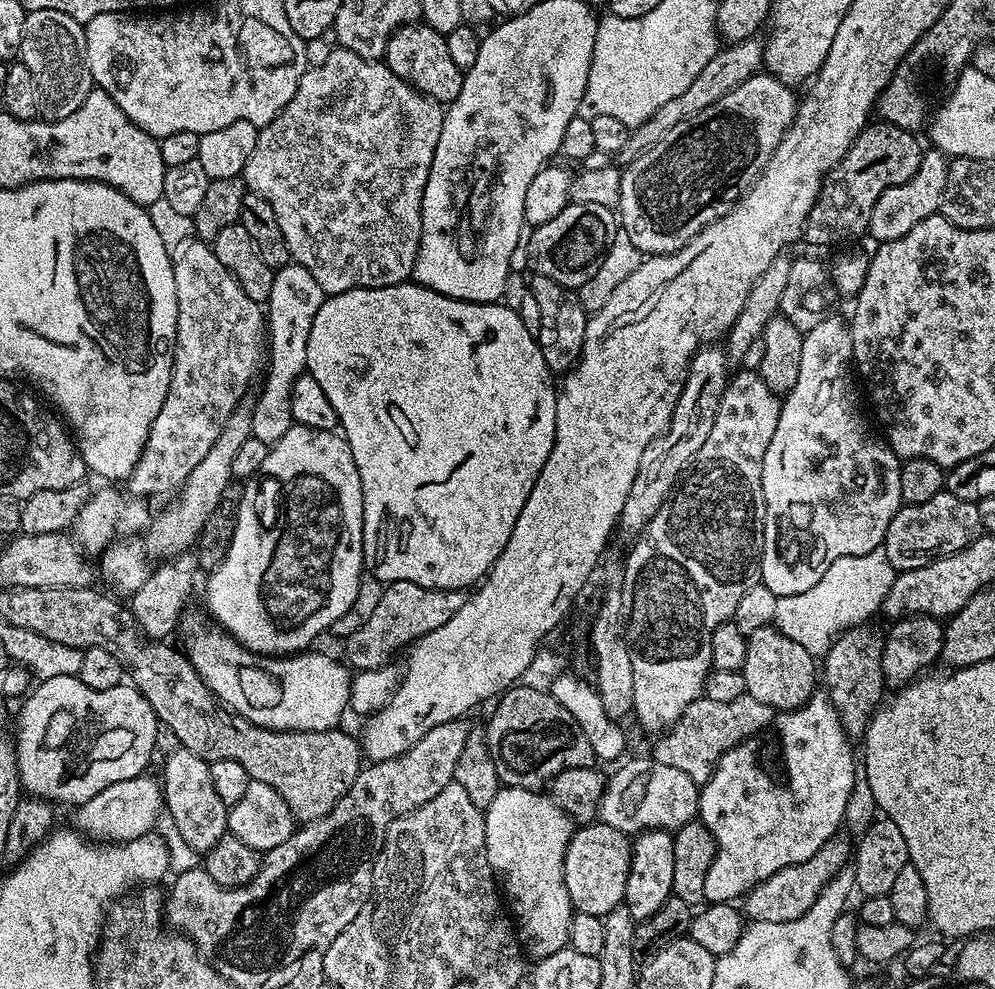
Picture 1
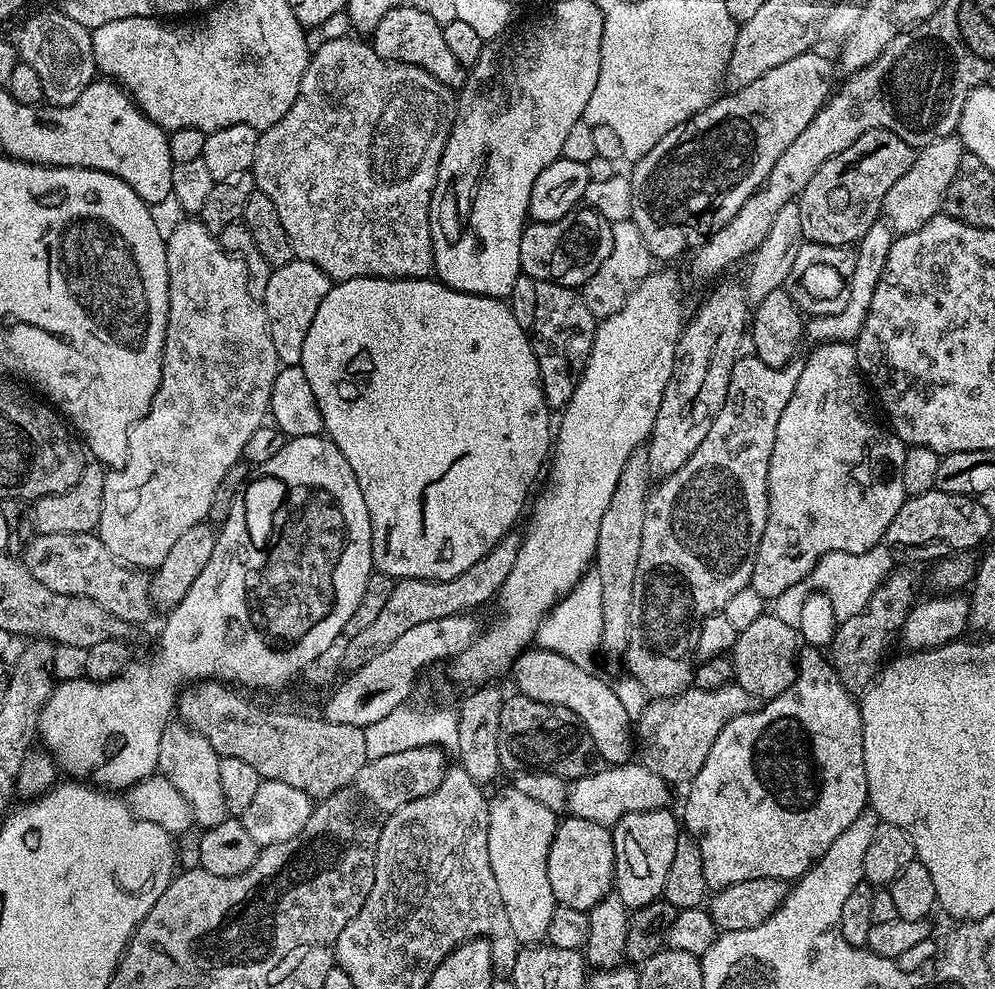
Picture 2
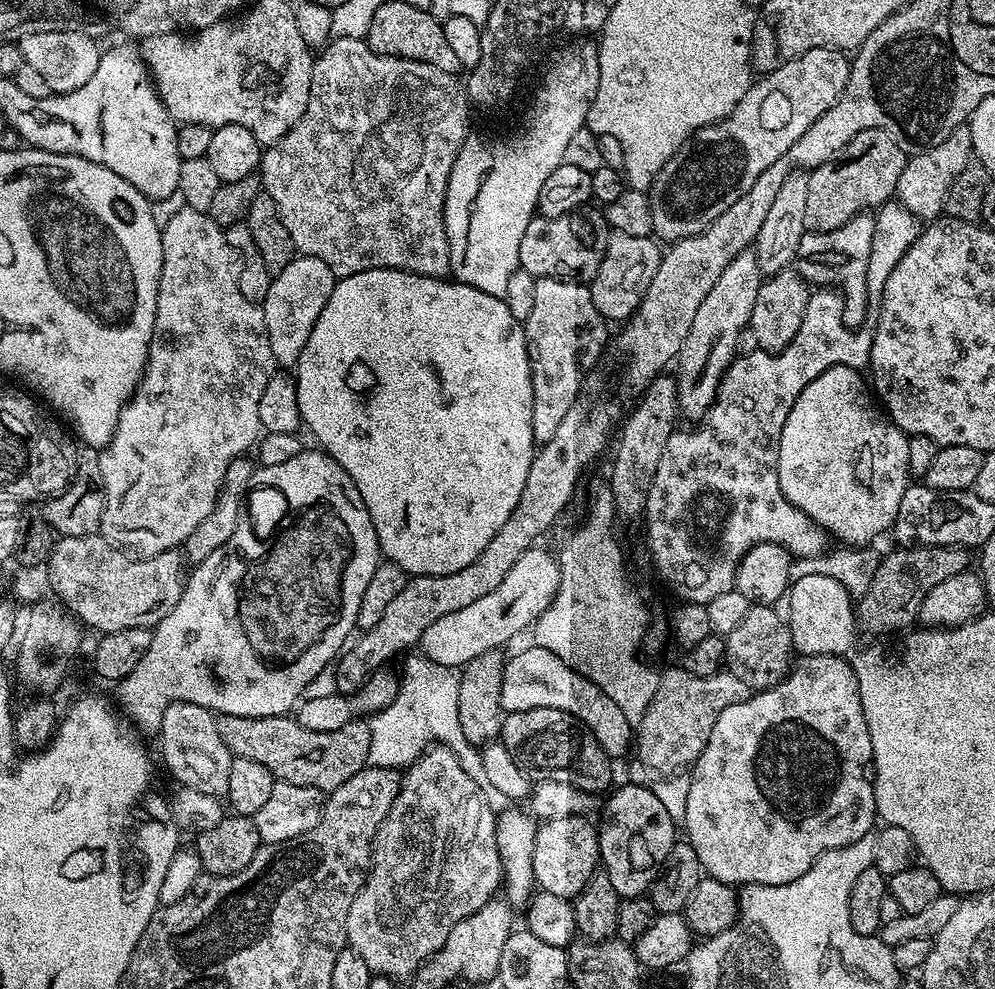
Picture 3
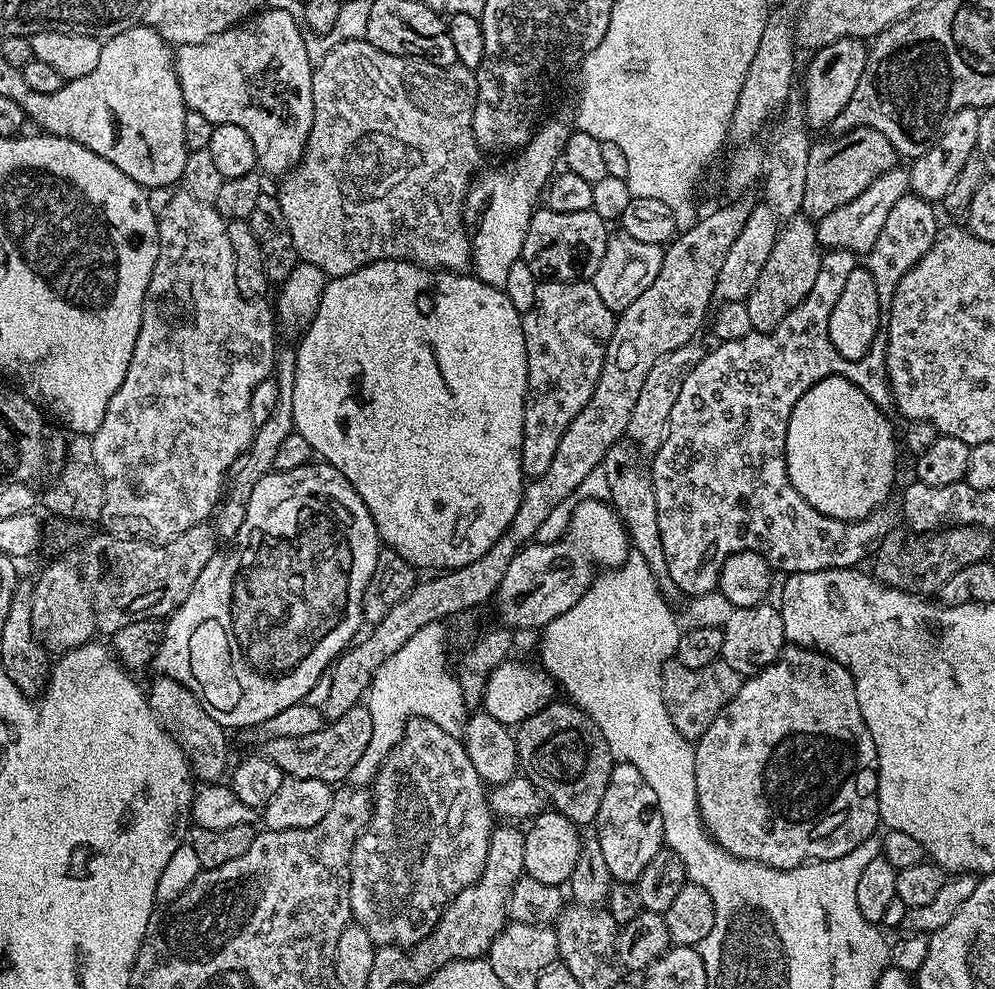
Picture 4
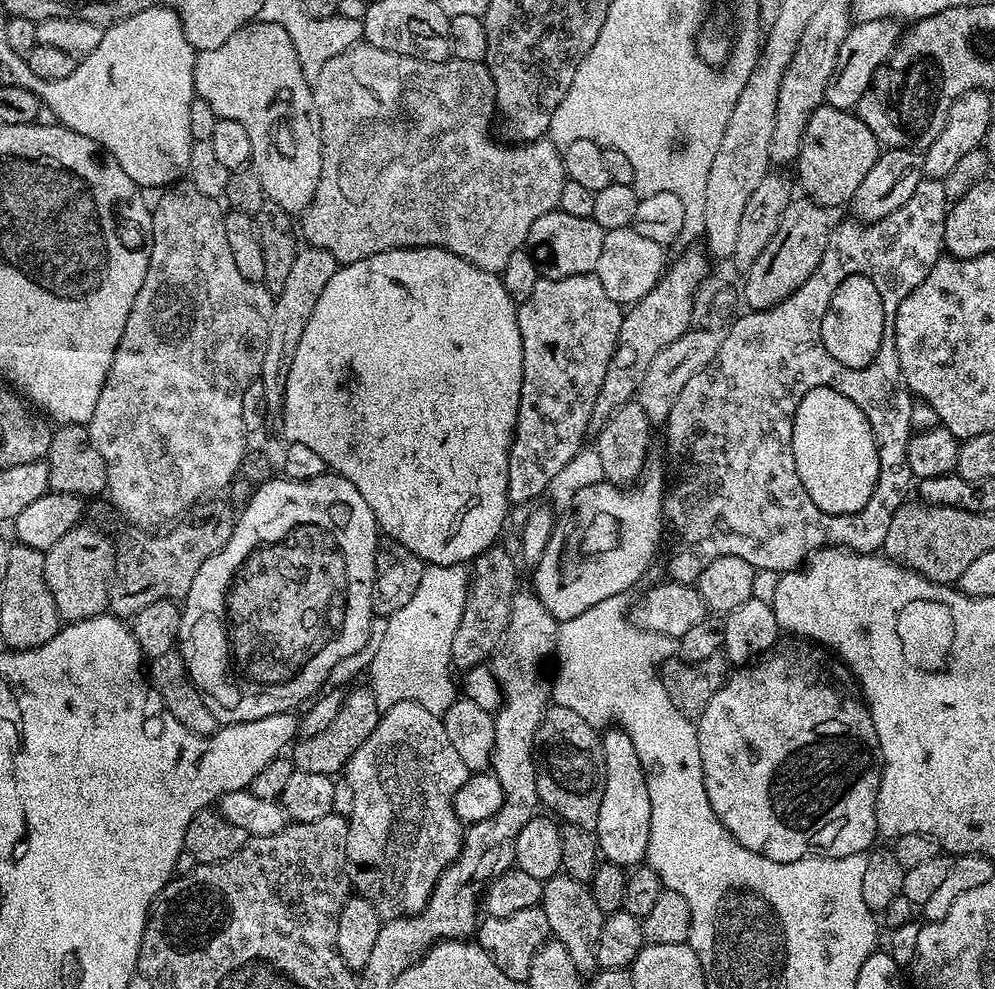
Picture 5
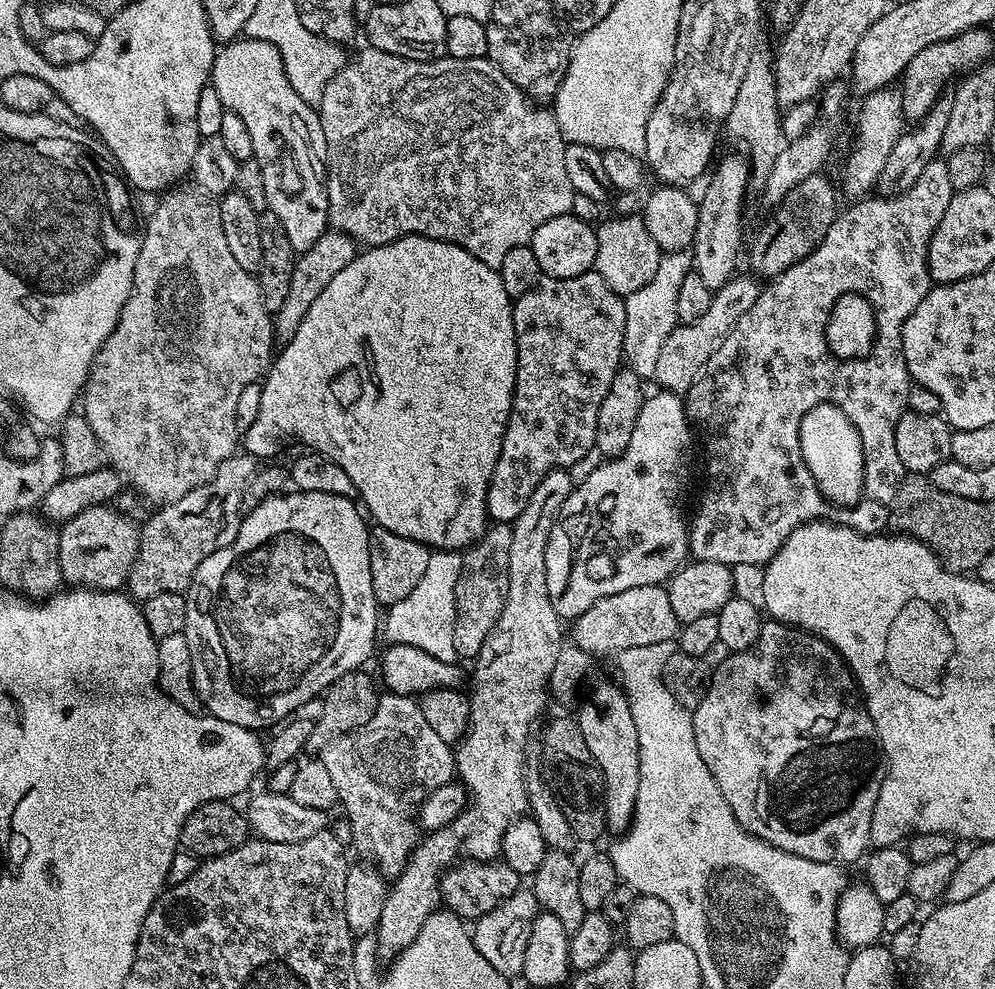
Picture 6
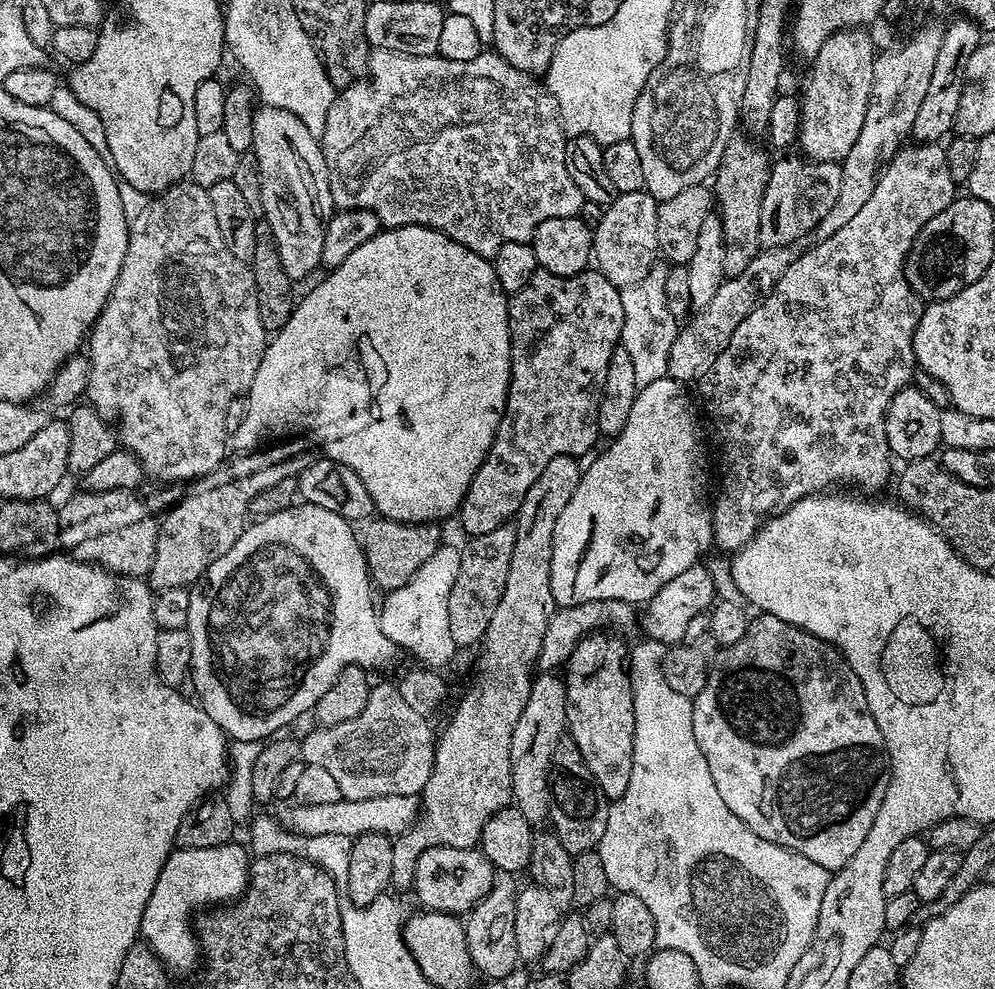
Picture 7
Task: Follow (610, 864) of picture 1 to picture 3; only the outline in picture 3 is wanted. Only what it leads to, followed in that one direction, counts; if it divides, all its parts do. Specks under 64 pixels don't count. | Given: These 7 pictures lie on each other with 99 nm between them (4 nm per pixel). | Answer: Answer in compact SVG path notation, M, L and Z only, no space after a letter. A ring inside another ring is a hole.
M587 815L567 816L566 818L554 818L543 821L537 827L534 838L534 878L539 891L558 894L558 898L572 900L590 882L590 878L596 875L600 864L600 834L595 823L588 821Z

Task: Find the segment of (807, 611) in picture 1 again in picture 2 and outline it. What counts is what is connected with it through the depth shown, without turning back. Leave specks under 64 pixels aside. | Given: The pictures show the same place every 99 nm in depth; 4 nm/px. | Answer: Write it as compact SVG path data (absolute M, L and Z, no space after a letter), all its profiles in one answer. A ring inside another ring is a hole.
M883 542L862 554L831 552L819 560L812 573L804 579L803 584L790 586L790 590L782 590L782 594L776 596L774 614L778 618L782 618L782 622L793 626L799 625L804 597L811 590L830 598L830 606L834 608L837 621L854 618L854 614L858 614L858 610L862 610L866 606L866 602L870 602L874 590L878 590L882 581L892 573L893 567L892 551Z

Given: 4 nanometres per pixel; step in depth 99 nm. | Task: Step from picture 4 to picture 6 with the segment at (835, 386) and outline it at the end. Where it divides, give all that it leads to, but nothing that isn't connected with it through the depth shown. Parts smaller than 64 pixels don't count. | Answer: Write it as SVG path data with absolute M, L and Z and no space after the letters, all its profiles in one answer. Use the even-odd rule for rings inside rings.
M825 402L814 406L805 414L800 423L800 445L802 458L806 458L806 466L818 486L818 490L833 506L851 506L860 503L860 495L864 493L864 447L860 431L850 422L850 418L837 404Z

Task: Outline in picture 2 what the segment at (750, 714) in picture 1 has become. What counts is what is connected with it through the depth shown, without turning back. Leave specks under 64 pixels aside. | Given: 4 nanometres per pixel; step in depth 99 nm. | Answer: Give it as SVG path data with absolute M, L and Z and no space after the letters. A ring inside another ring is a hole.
M735 682L714 690L689 686L679 696L649 699L634 724L639 763L661 776L669 786L687 785L698 770L702 770L702 762L706 762L714 738L718 738L726 722L752 712L756 707L756 696L750 694L750 690L742 690L742 686Z

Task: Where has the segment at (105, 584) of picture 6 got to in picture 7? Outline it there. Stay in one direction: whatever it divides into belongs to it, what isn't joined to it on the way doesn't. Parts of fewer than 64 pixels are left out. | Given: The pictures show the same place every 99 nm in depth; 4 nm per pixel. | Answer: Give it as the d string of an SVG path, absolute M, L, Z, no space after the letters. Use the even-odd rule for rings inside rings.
M80 490L63 505L59 505L60 543L59 547L76 560L84 560L88 564L99 564L102 568L116 573L117 576L147 577L156 553L156 539L160 533L160 525L154 513L148 509L143 499L135 491L106 490L90 492Z

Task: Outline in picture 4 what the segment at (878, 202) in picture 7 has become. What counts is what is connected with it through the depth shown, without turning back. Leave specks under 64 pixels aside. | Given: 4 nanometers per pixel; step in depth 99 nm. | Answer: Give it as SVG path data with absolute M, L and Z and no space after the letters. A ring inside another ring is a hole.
M915 194L903 196L898 198L898 202L894 202L894 210L890 210L890 218L886 218L882 234L878 234L875 246L866 256L866 267L874 278L881 301L891 301L898 282L902 282L904 275L936 241L938 223L936 224L936 212L932 208L935 208L933 201L924 200ZM841 250L825 251L820 257L818 278L814 278L814 290L810 290L810 294L806 294L804 301L798 306L794 306L794 310L790 310L790 314L786 314L786 318L782 318L782 322L778 322L778 326L774 326L774 330L769 332L748 330L745 336L744 333L737 335L735 340L720 340L713 352L712 349L705 351L704 357L692 368L692 373L688 375L686 382L682 382L682 390L678 394L678 399L674 401L674 410L670 410L666 438L650 460L652 485L656 491L656 505L658 506L658 530L662 530L662 550L666 550L666 566L670 570L670 578L674 578L681 593L693 597L713 591L720 583L720 571L726 558L742 551L766 554L769 565L777 573L784 572L783 574L817 572L827 568L854 568L863 565L862 562L867 556L869 559L876 553L882 538L886 538L886 534L890 534L892 529L897 527L898 508L897 505L895 508L895 503L892 502L874 510L865 520L835 520L829 516L823 516L818 510L814 510L814 506L810 506L810 502L806 502L806 498L802 498L802 494L798 494L798 490L794 490L794 486L790 482L790 474L786 470L786 430L790 422L790 414L794 410L798 398L802 398L802 394L806 394L806 390L810 390L810 386L814 386L822 378L827 376L846 378L858 385L879 408L888 410L893 407L892 394L888 391L888 371L886 370L887 323L881 322L877 326L876 344L872 344L872 352L868 352L868 356L864 356L864 360L860 360L860 364L844 364L844 357L839 353L833 337L828 332L828 327L834 321L832 311L838 305L848 275L856 267L858 267L858 260L853 253Z

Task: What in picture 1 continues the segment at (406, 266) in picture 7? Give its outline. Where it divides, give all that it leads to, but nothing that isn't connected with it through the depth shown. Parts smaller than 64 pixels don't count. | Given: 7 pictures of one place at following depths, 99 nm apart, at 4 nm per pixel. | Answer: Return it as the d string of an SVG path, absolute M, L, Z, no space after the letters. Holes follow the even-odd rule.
M405 282L394 286L382 286L381 288L355 288L346 290L342 294L329 296L320 305L314 316L313 326L310 328L309 341L306 347L307 375L322 386L326 398L330 398L330 406L334 406L334 414L338 421L339 431L344 440L350 446L354 454L354 466L358 466L358 478L362 482L362 518L364 519L364 566L370 570L371 575L381 578L402 578L406 582L414 582L414 586L423 588L437 588L443 592L449 592L455 588L461 590L471 589L479 585L487 577L488 571L492 569L492 563L502 554L506 542L510 542L510 534L514 534L514 526L518 522L518 514L522 514L522 506L526 506L526 498L530 498L530 490L534 490L534 482L538 482L538 474L542 474L542 466L546 466L546 458L550 458L550 450L554 446L556 437L556 393L558 386L554 380L554 373L546 362L546 358L540 349L540 341L537 337L522 326L522 318L519 311L509 308L503 302L494 304L475 304L465 300L453 300L448 296L438 294L426 286L415 282Z

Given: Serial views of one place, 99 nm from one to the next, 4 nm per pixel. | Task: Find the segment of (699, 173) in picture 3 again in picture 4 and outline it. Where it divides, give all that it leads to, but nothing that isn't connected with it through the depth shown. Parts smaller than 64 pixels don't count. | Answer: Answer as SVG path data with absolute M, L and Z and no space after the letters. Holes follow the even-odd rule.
M839 40L830 42L825 48L815 49L813 56L816 57L809 62L808 69L804 72L804 112L808 115L806 124L812 130L827 129L834 122L834 118L842 114L842 106L846 106L846 102L850 102L851 96L854 95L854 89L858 86L858 78L862 78L862 70L866 66L868 48L864 40Z

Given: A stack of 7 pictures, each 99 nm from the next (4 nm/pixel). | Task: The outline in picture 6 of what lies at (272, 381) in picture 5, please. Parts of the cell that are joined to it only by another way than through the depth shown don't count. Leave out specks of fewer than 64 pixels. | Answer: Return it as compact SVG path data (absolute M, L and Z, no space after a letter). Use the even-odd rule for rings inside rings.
M329 230L324 232L310 250L299 253L296 257L296 265L290 274L290 291L286 293L286 302L282 302L282 310L274 313L274 336L277 341L287 342L294 338L298 326L302 326L302 318L306 318L306 310L314 306L314 298L326 290L326 285L330 283L338 270L342 266L350 266L356 263L358 255L358 245L347 232L339 230Z

